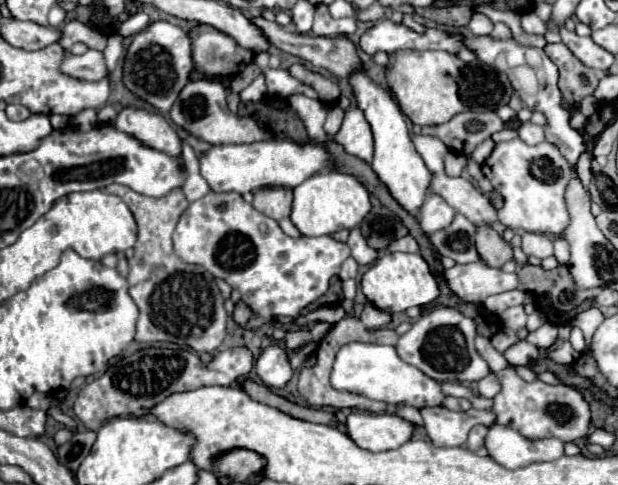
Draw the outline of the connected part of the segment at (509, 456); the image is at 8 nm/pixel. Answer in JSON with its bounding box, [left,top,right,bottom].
[486,425,564,469]

